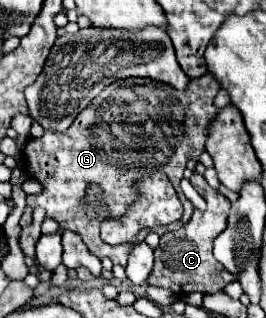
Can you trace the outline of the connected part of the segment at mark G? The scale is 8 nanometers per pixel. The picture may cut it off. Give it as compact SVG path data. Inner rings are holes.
M212 74L190 80L188 90L184 92L150 78L114 80L74 120L74 126L70 126L66 134L54 134L54 130L46 130L42 138L28 140L24 148L28 174L44 186L42 194L28 196L28 206L42 206L46 216L54 218L60 228L76 232L86 248L92 250L98 258L108 256L114 264L126 266L134 240L110 246L98 236L98 224L94 222L126 210L126 206L134 202L130 182L146 170L162 170L172 178L184 208L181 224L190 220L194 206L183 194L180 182L186 170L186 162L190 158L198 158L204 152L206 128L216 116L214 96L218 90L220 84ZM90 184L98 184L102 190L102 210L94 210L86 204L86 190Z

